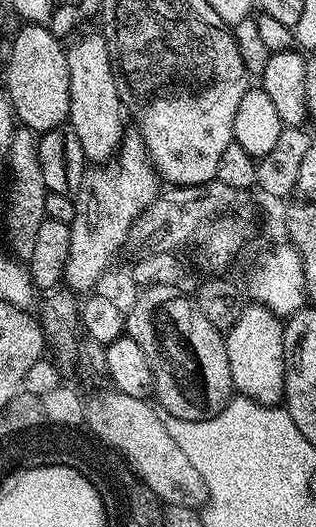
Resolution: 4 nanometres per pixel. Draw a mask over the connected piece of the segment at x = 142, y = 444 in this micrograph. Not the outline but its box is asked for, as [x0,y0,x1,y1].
[85,390,208,509]

